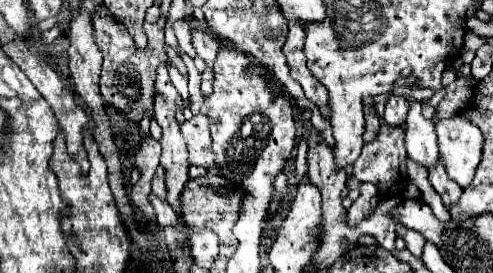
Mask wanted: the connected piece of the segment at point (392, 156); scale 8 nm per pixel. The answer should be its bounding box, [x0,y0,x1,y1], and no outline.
[354,126,406,184]

